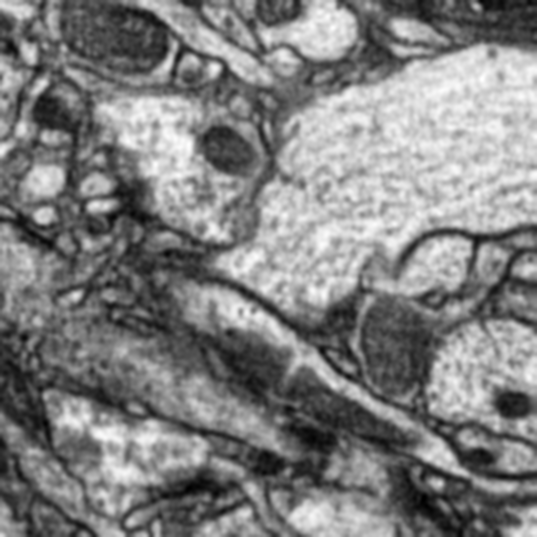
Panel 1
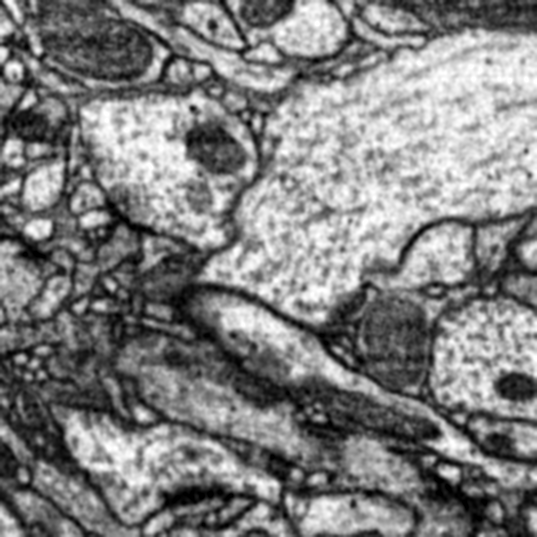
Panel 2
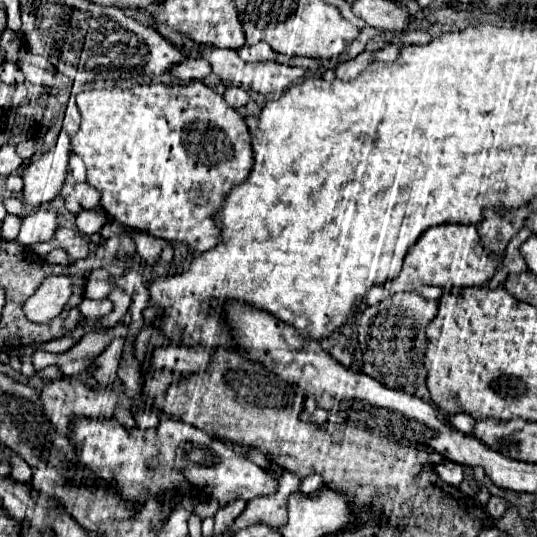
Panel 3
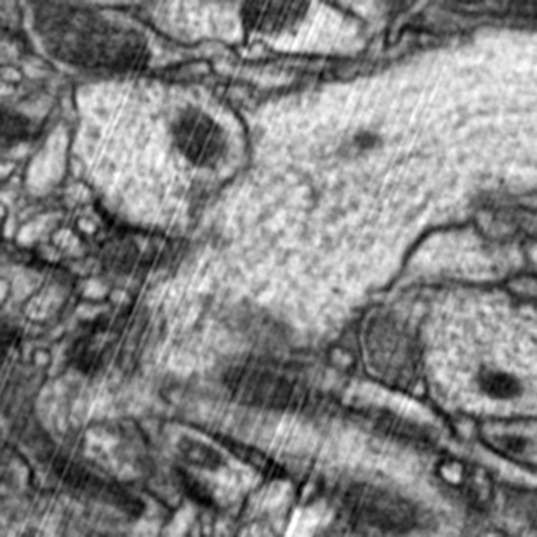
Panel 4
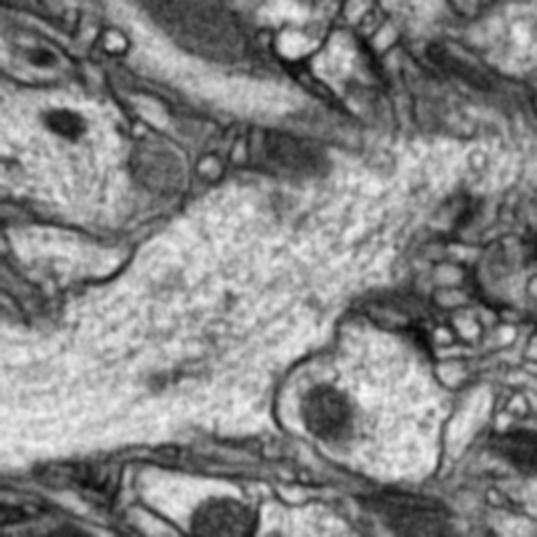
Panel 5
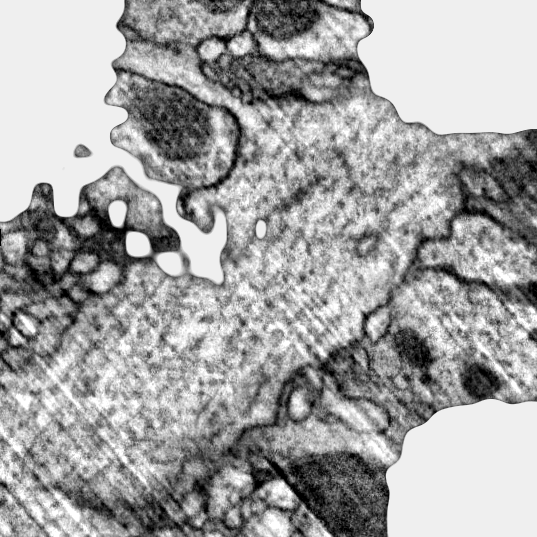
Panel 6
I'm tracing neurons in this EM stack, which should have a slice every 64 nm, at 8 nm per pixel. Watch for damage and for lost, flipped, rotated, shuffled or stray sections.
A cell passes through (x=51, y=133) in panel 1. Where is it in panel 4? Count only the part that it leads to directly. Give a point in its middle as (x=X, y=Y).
(x=18, y=151)

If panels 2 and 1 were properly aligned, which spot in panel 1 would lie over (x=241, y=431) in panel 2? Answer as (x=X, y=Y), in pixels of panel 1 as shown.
(x=230, y=429)

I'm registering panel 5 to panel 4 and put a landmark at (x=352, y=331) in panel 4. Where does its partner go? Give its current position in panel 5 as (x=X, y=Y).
(x=195, y=195)

